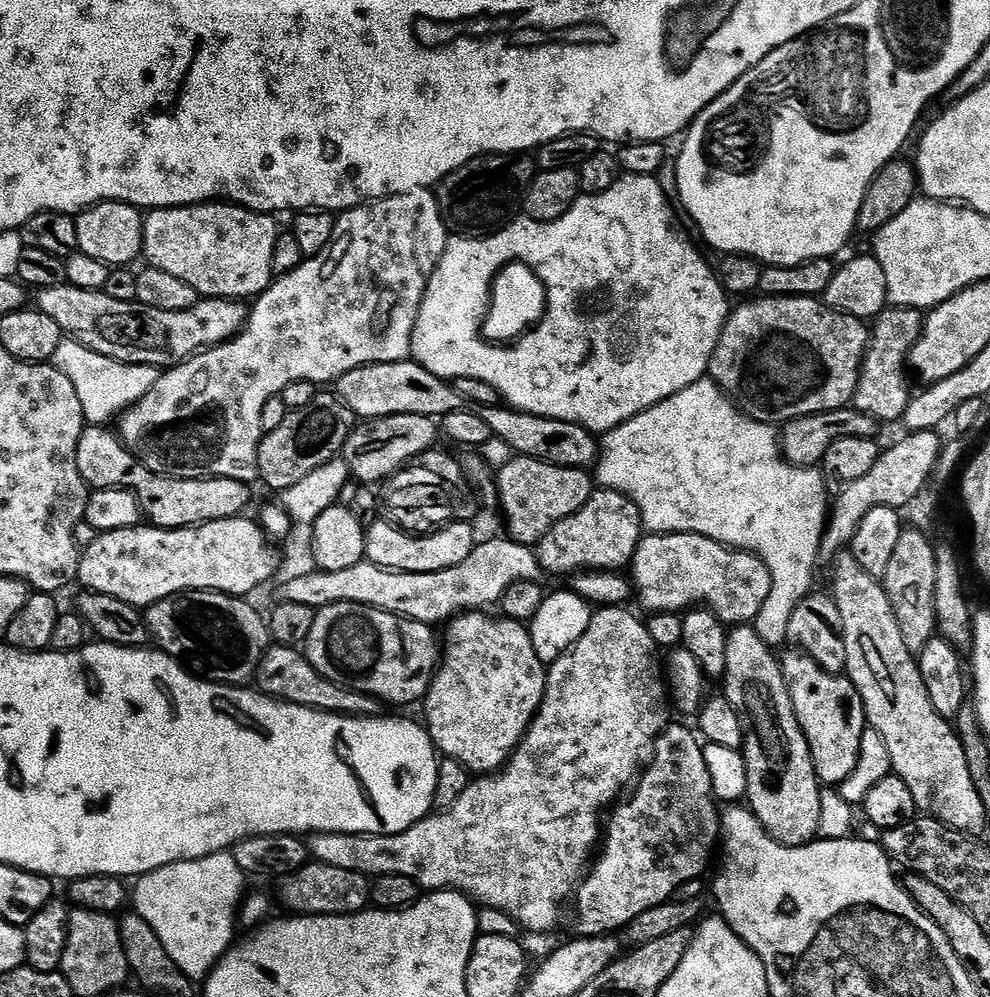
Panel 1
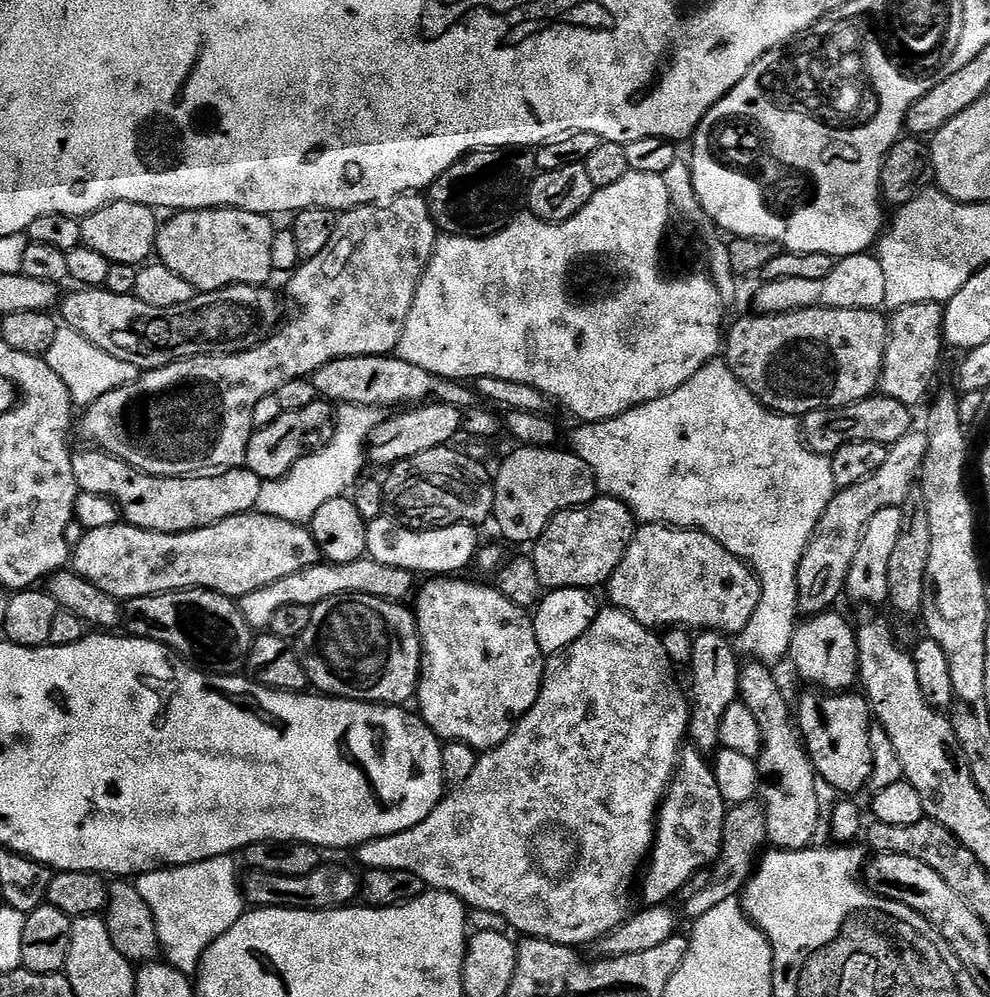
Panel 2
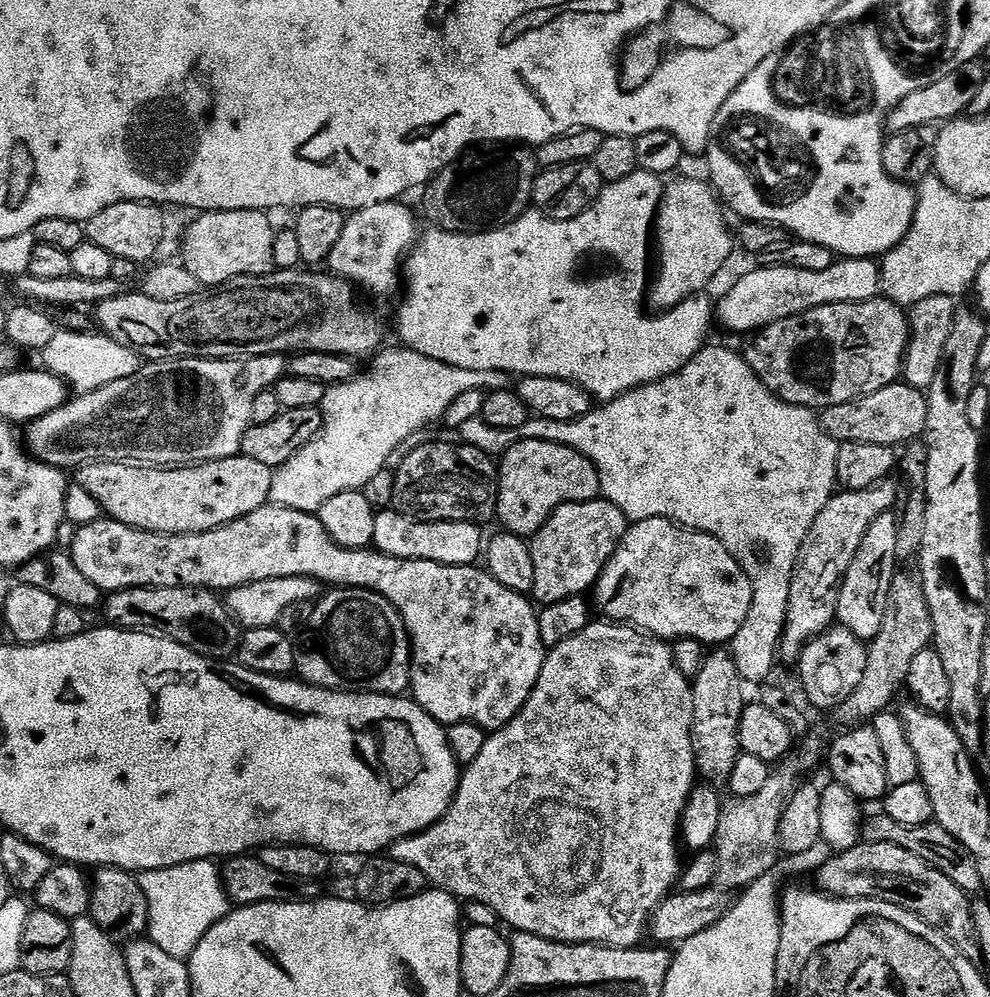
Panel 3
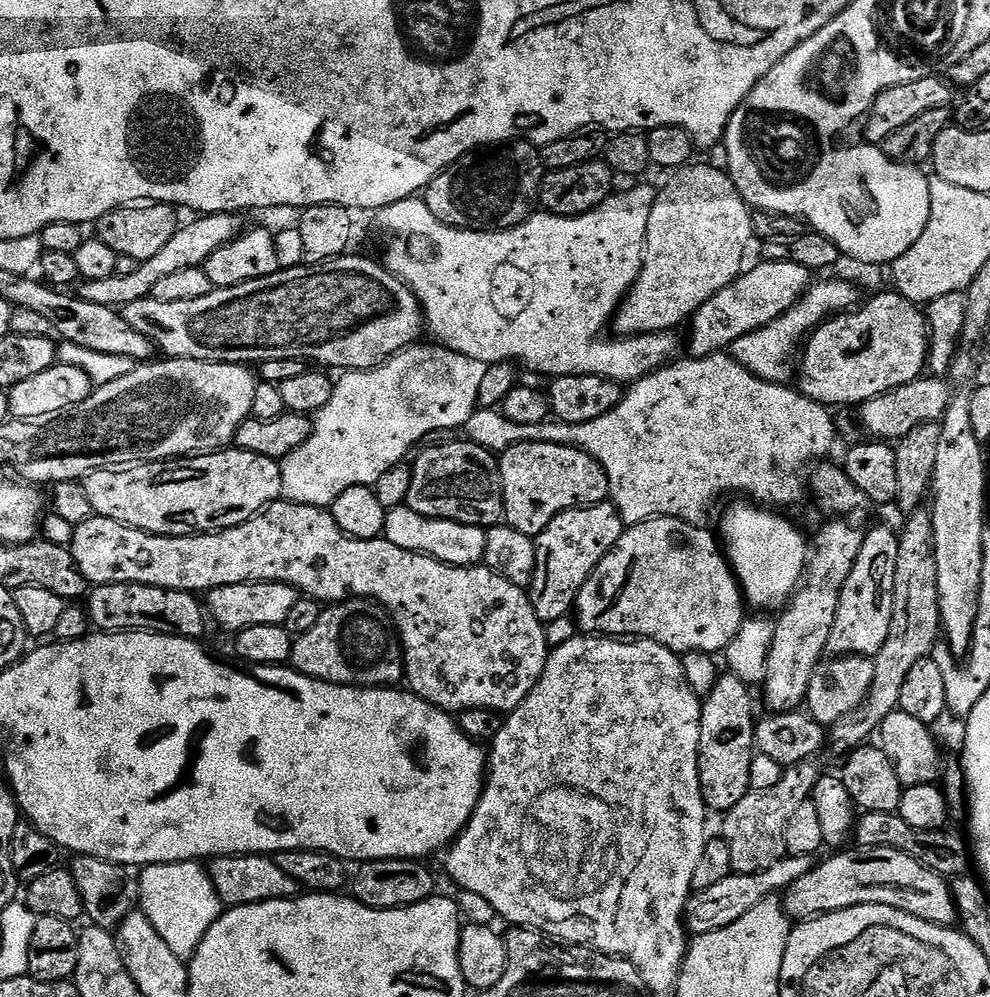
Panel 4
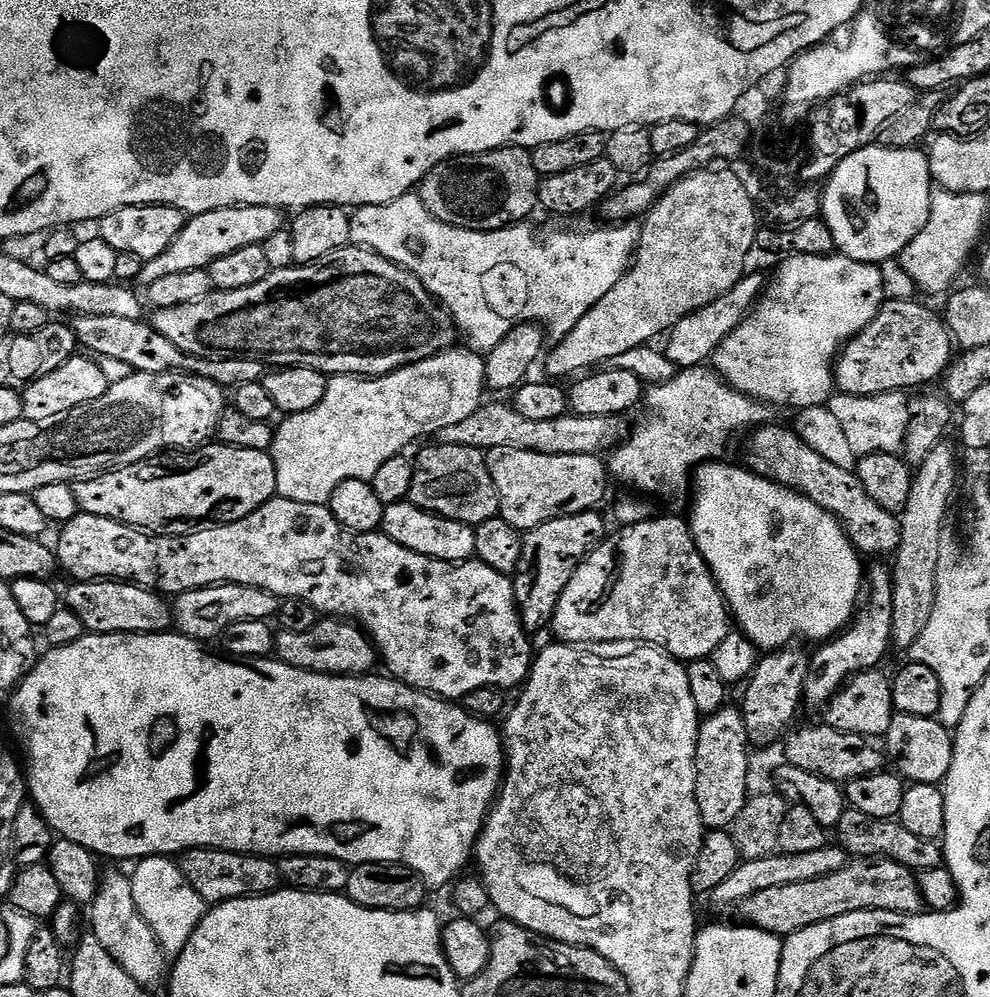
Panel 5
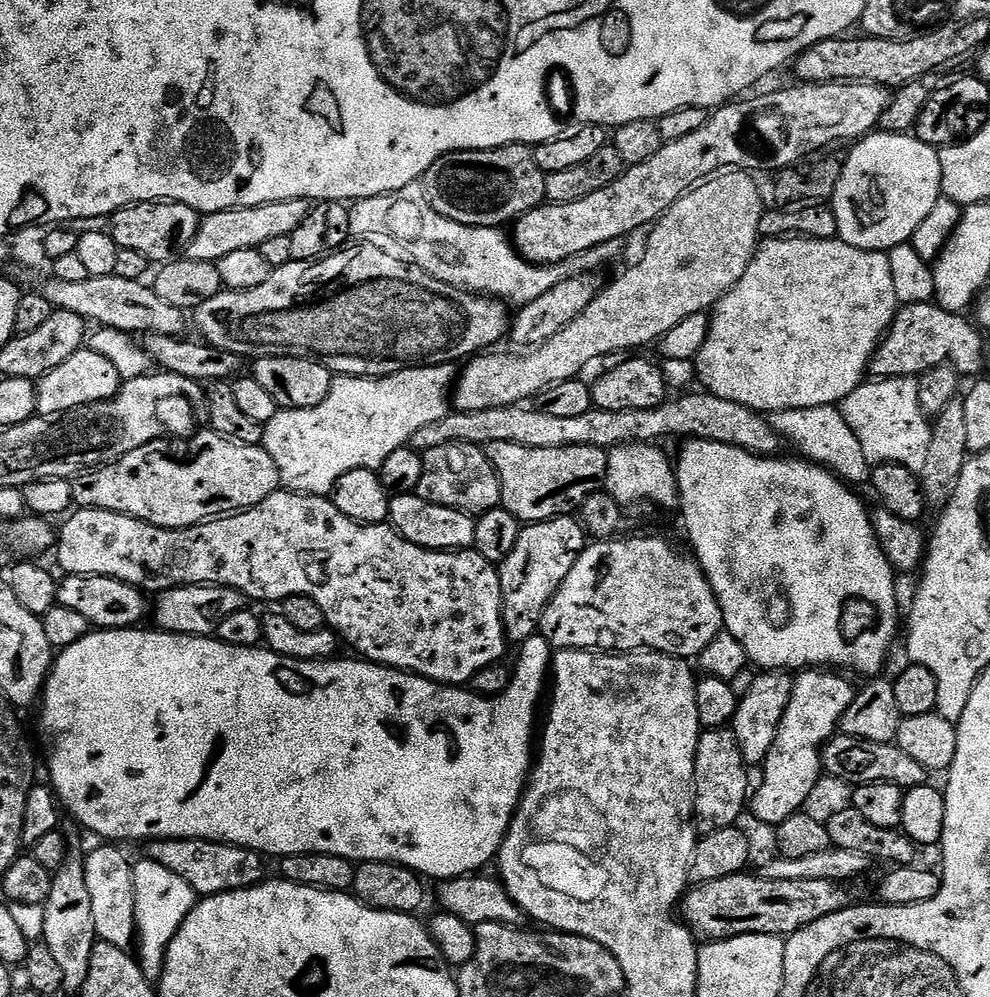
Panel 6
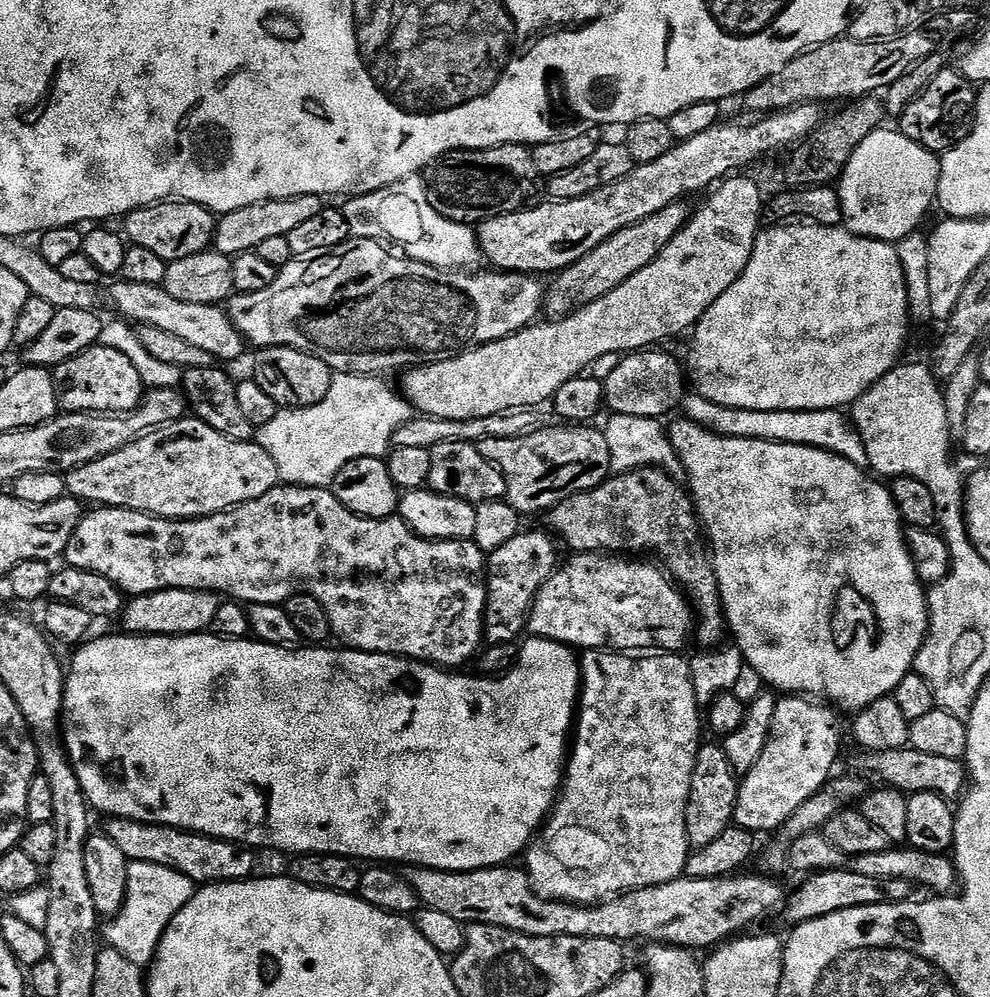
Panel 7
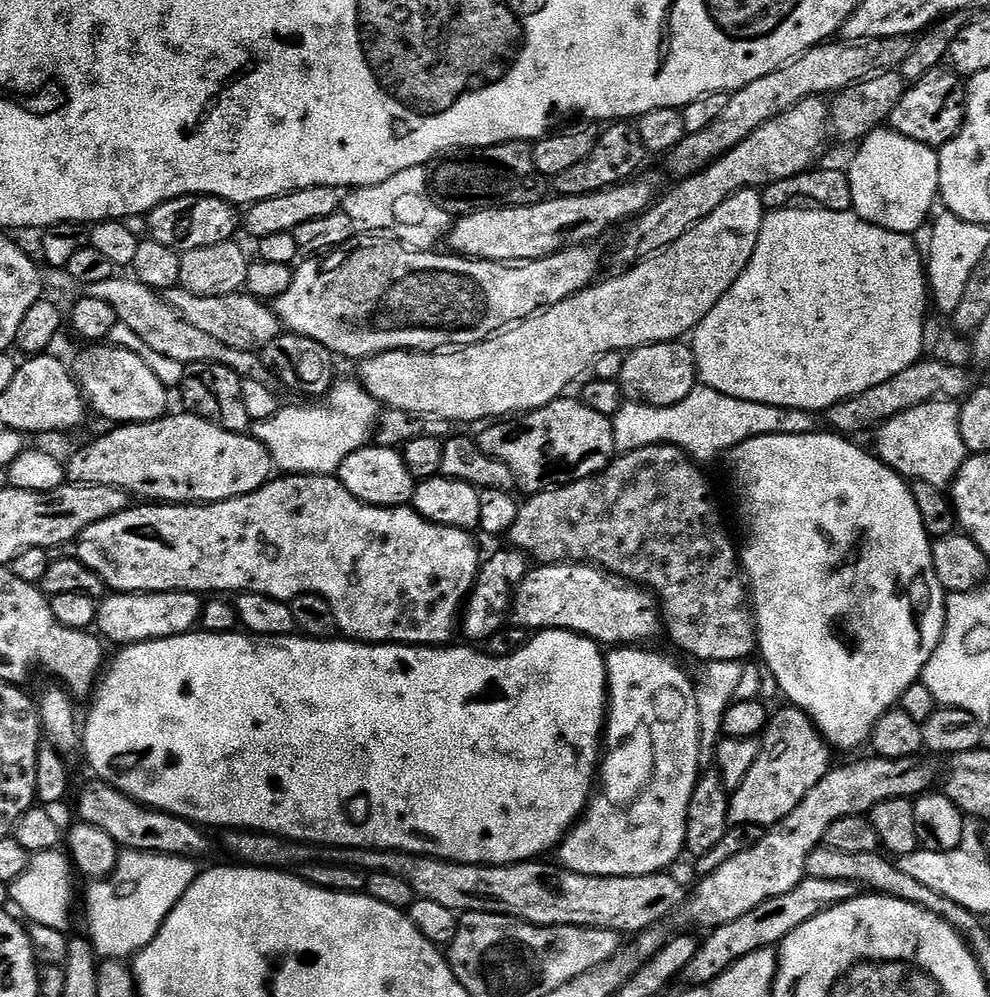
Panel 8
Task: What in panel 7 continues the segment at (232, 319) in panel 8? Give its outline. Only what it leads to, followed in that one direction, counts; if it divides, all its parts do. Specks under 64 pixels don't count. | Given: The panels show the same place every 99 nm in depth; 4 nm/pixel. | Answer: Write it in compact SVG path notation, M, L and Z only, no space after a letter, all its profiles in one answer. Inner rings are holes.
M116 282L109 290L108 296L112 299L112 304L128 320L133 320L136 326L154 326L158 330L166 330L166 334L174 334L177 338L182 338L185 342L190 342L190 346L198 346L198 350L206 350L217 361L228 360L235 362L238 357L245 355L246 341L241 336L240 331L230 322L227 311L223 307L214 304L195 304L194 302L178 302L178 298L170 298L166 290L161 285L136 285L125 282Z

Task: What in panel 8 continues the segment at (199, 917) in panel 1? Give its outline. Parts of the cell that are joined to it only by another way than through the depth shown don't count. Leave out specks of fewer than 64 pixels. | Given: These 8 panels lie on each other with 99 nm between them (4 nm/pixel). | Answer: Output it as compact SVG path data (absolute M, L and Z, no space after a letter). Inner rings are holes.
M121 851L116 869L107 880L89 883L88 933L97 957L127 961L150 946L162 922L178 906L198 875L193 861L176 856L154 856L145 852Z

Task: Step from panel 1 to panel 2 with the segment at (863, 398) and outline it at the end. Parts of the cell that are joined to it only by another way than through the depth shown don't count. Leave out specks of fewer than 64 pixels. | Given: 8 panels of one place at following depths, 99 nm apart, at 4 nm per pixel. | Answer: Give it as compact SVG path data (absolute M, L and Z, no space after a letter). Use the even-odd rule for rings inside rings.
M918 302L891 313L884 369L880 375L879 391L883 395L909 406L917 406L924 399L929 399L928 391L940 372L940 359L946 353L944 310L945 305L942 304Z

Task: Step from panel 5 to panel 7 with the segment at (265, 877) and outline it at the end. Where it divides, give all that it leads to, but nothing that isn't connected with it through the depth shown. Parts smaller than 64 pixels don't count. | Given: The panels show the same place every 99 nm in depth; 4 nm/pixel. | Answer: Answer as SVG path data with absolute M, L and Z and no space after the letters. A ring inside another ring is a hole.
M112 818L107 821L106 835L126 854L130 862L150 862L154 866L176 868L178 874L186 874L197 886L229 884L247 880L256 868L257 853L247 846L231 844L213 836L197 832L183 832L181 828L142 824L133 820Z

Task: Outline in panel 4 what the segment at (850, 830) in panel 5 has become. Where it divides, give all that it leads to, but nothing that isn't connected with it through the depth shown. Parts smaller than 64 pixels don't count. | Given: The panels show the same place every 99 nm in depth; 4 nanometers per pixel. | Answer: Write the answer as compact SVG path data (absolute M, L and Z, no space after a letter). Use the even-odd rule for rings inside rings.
M899 812L863 813L855 821L854 840L861 848L893 848L902 850L902 854L910 854L914 862L922 862L930 870L934 870L939 876L951 878L963 876L970 868L970 848L965 837L949 830L914 830L907 822L902 822Z

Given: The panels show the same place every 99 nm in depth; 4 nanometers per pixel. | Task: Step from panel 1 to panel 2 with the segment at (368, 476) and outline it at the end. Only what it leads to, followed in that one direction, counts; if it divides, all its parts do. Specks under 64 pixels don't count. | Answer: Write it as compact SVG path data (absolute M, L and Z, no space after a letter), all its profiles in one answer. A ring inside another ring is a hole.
M424 402L421 403L419 406L412 406L409 407L407 410L400 410L397 411L400 412L397 414L397 416L392 417L390 420L388 418L381 419L380 423L376 425L376 428L373 430L371 437L370 437L370 443L367 445L366 448L366 456L369 461L372 460L376 464L388 464L387 466L395 466L397 464L401 464L403 460L409 460L410 458L414 458L418 454L422 454L426 450L434 450L435 448L442 448L448 445L451 445L453 443L452 440L455 438L456 435L461 435L463 426L464 426L464 412L461 411L461 409L457 408L455 404L442 404L439 402Z

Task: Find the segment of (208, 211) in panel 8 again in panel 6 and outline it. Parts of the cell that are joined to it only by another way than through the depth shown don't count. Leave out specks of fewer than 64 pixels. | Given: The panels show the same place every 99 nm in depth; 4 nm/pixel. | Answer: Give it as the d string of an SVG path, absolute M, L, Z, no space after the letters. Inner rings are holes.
M172 200L155 204L132 204L112 213L110 234L120 249L137 251L149 262L167 262L187 253L190 242L194 242L194 234L198 234L201 219L201 213L185 204L175 204Z

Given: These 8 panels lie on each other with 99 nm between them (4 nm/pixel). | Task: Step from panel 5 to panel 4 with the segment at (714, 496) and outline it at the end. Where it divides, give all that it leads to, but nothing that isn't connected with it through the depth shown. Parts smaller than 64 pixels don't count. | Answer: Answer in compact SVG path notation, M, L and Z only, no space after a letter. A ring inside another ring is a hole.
M736 502L732 509L724 516L720 524L719 539L722 541L723 551L728 557L736 578L740 582L740 591L744 593L744 599L749 605L756 608L783 609L784 605L792 598L796 585L800 583L800 577L804 575L805 567L810 555L810 540L803 536L790 521L787 515L776 510L769 510L764 506L757 506L752 502Z

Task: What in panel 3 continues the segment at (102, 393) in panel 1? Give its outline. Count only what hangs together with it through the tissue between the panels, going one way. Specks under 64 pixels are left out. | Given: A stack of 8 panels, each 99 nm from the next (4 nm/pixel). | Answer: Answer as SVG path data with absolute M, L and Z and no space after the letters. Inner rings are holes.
M60 330L57 331L52 341L44 347L43 367L52 375L60 377L71 391L73 388L73 393L100 392L109 386L119 384L122 380L135 376L138 371L136 353L131 352L126 346L114 342L108 336L95 335L87 336L84 332Z

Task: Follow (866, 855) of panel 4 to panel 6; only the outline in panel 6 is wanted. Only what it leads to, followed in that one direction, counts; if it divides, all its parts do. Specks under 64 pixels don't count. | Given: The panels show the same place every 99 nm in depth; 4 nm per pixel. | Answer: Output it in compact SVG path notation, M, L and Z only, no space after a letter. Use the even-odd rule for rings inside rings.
M742 871L737 876L697 884L685 891L682 897L682 923L692 931L697 941L729 940L746 934L787 938L854 904L854 899L848 893L849 885L844 882L782 882L762 874L748 875L747 871Z

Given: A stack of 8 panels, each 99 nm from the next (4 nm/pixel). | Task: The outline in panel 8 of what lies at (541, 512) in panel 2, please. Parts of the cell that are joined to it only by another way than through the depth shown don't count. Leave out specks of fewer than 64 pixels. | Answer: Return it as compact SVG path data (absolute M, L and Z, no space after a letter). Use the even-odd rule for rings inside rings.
M578 398L568 399L555 400L507 422L489 423L475 437L478 447L502 462L510 470L515 487L528 496L597 476L617 455L611 419L590 410Z

